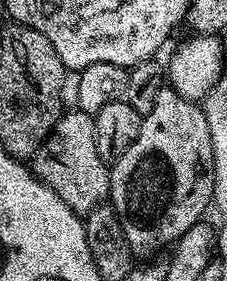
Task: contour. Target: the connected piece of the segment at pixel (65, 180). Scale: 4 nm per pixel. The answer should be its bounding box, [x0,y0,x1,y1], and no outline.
[31,109,111,213]

